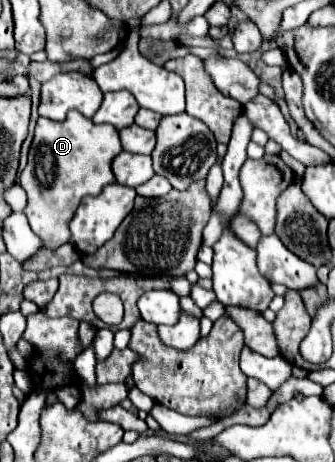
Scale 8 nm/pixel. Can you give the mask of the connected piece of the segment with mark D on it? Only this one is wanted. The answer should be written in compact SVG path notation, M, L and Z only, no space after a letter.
M70 112L66 122L38 118L34 140L28 152L28 164L20 174L20 184L28 194L24 214L30 228L50 250L70 240L68 222L80 200L88 194L100 194L104 186L116 182L112 160L122 152L118 130L110 124L94 124L78 112Z

